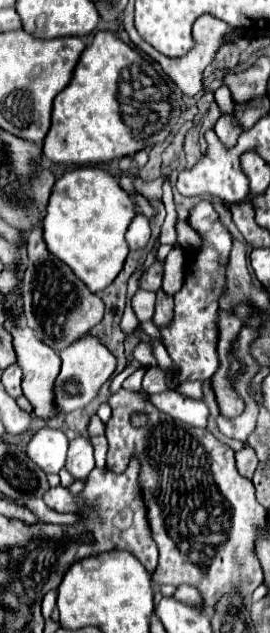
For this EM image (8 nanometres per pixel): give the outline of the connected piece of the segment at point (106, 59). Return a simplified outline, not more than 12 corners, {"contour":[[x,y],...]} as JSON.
{"contour":[[95,33],[53,101],[43,145],[71,165],[133,157],[139,141],[119,113],[123,69],[143,57]]}

